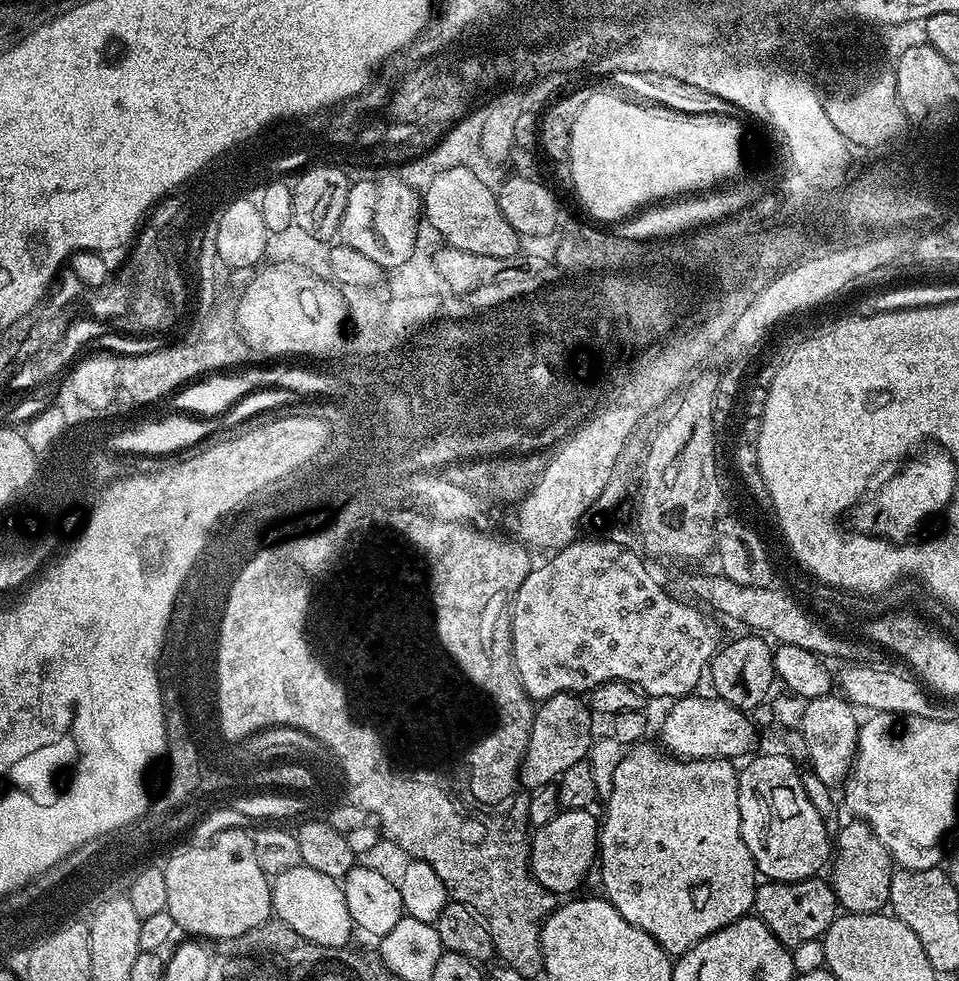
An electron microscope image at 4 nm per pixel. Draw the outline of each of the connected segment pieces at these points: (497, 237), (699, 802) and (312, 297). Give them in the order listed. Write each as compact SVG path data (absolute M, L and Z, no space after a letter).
M464 168L445 170L431 179L428 189L422 192L422 216L447 247L469 251L472 256L492 262L511 261L515 252L521 251L522 237L506 222L497 193L488 181Z
M641 742L633 744L628 752L616 764L612 772L612 789L608 792L608 813L599 825L600 842L598 845L598 863L601 868L601 882L599 887L603 895L630 922L630 926L638 926L638 930L646 930L650 938L654 938L662 946L662 950L675 958L681 956L686 950L693 948L702 938L722 930L722 926L730 926L738 918L749 915L756 902L756 889L758 887L758 873L756 863L746 850L746 842L742 842L742 826L738 814L738 768L731 759L717 758L715 760L681 760L667 751L661 750L655 743Z
M291 259L267 264L253 275L247 298L238 306L242 335L250 338L251 344L258 346L260 352L273 352L276 358L285 350L314 353L325 351L328 344L337 346L340 321L350 307L349 301L344 300L345 293L331 279L303 268Z

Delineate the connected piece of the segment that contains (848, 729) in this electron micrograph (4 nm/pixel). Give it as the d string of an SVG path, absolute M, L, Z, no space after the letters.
M839 694L819 696L803 705L804 713L800 716L798 729L805 736L809 750L810 770L822 778L822 782L833 786L843 785L852 762L856 758L856 739L860 736L861 721L855 720L857 709Z

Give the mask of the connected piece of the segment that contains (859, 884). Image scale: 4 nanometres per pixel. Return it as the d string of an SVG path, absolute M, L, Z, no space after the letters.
M852 818L849 821L849 824L847 821L834 836L834 859L830 864L830 872L832 868L830 883L836 895L837 905L845 913L884 912L889 907L888 899L894 871L893 858L878 838L878 834L874 834L871 826L859 818Z

